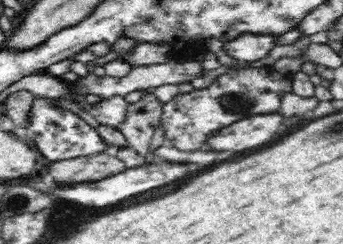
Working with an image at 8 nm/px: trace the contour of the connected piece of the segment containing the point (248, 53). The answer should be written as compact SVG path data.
M244 34L238 40L232 40L224 45L224 52L239 61L254 62L268 56L268 53L279 45L275 35Z

